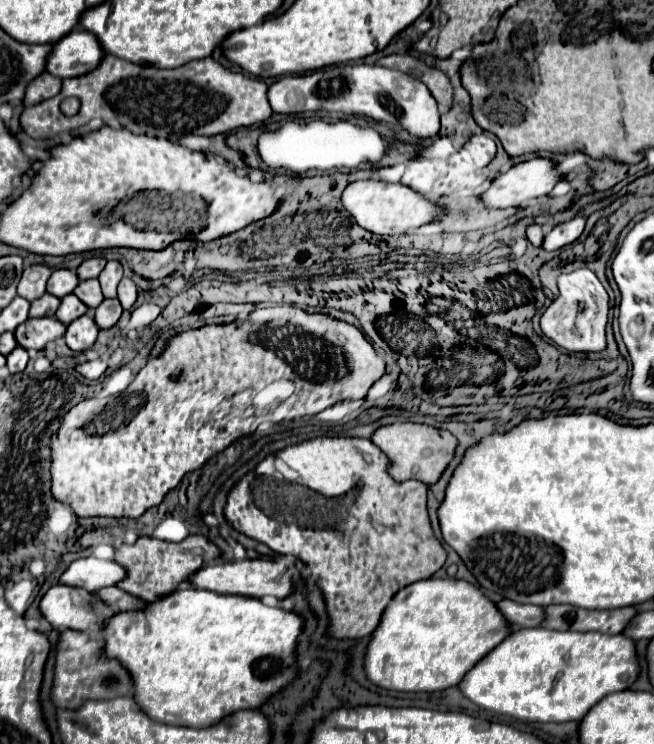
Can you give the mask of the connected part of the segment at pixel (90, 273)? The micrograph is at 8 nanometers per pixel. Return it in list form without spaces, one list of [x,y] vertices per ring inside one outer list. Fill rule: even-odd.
[[[94,256],[94,258],[88,258],[88,260],[84,260],[80,266],[78,266],[78,278],[80,280],[88,280],[88,278],[98,278],[98,274],[102,272],[102,268],[106,266],[106,258],[98,258],[98,256]]]

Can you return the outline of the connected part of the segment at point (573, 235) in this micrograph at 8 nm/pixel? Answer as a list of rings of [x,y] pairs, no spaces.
[[[574,216],[572,220],[554,226],[548,232],[548,236],[544,238],[542,248],[548,250],[548,252],[552,252],[552,250],[558,250],[558,248],[562,248],[566,244],[572,244],[582,234],[584,226],[586,226],[586,218],[584,216]]]

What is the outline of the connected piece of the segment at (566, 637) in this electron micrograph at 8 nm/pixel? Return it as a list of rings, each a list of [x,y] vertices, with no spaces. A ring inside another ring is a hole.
[[[522,628],[510,632],[470,668],[458,690],[480,708],[528,722],[580,722],[606,694],[626,690],[638,676],[634,642],[622,634],[556,632]]]

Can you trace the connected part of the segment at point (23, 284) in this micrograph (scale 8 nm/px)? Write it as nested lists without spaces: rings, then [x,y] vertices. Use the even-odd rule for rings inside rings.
[[[34,264],[30,268],[24,270],[22,280],[18,284],[18,296],[26,298],[26,300],[36,300],[46,292],[46,280],[50,276],[50,268],[44,264]]]

